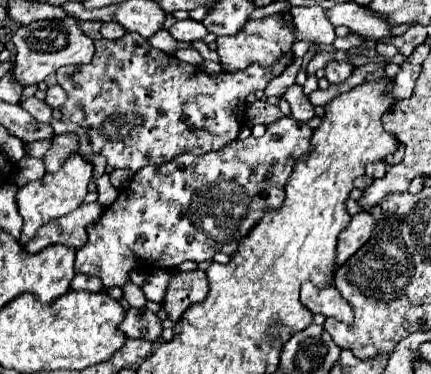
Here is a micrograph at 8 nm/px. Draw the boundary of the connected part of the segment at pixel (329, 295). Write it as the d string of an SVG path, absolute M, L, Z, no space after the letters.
M305 283L301 287L301 303L311 313L335 317L337 321L343 321L343 323L353 321L353 309L349 307L349 303L341 297L341 293L335 287L317 289L313 283Z

